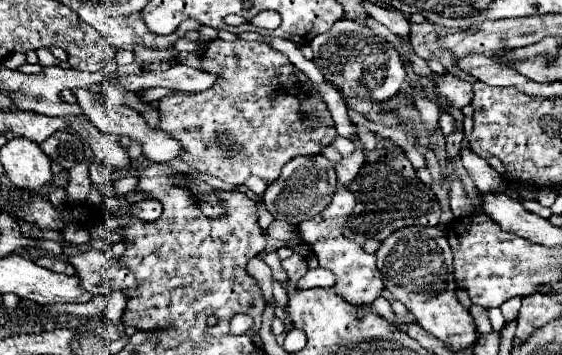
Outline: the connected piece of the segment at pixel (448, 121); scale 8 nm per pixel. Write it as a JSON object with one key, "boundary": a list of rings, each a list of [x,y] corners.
{"boundary":[[[443,112],[441,118],[439,118],[439,126],[441,126],[441,132],[443,132],[445,136],[449,136],[451,132],[455,132],[455,128],[457,128],[457,120],[455,120],[449,112]]]}

